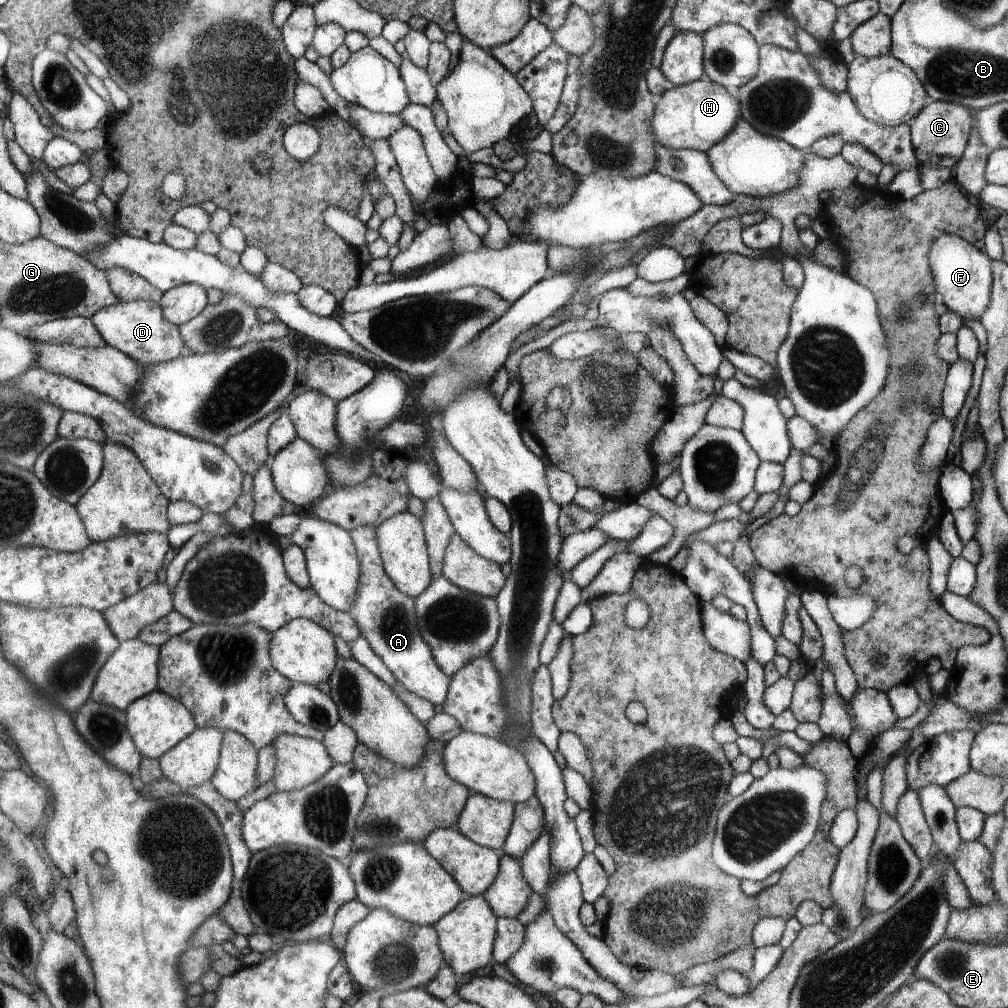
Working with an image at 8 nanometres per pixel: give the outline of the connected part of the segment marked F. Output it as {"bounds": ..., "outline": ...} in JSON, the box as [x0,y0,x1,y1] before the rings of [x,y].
{"bounds":[929,233,992,321],"outline":[[[949,233],[940,234],[933,242],[931,251],[929,251],[929,264],[932,267],[932,275],[935,277],[936,281],[936,291],[939,296],[940,301],[948,308],[949,311],[953,311],[957,313],[963,321],[969,320],[969,318],[973,317],[973,320],[979,320],[979,316],[984,312],[984,310],[988,307],[989,299],[991,299],[992,294],[992,260],[986,255],[978,252],[975,247],[965,239],[957,235],[951,235]]]}

